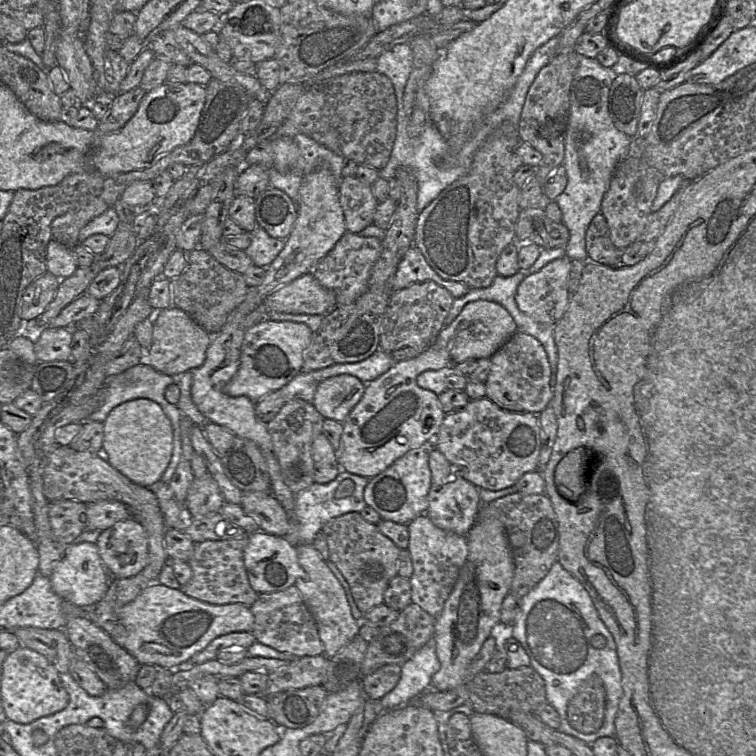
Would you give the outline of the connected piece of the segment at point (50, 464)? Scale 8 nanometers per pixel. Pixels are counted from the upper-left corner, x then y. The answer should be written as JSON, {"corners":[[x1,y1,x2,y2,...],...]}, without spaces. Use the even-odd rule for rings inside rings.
{"corners":[[57,446,48,456,43,474,43,494,48,501,74,500,84,504,101,500,115,500,128,507,133,518,145,530,148,540,148,562,136,575,126,578,113,578,108,589,95,607,99,620,116,620,117,612,127,603,133,601,142,590,154,582,167,562,164,548,165,524,158,500,148,488,140,486,114,469,107,460,98,457,95,453,80,452,69,446]]}

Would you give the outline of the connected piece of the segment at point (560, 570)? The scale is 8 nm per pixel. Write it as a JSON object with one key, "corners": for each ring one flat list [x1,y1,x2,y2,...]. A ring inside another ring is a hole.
{"corners":[[555,561,552,564,552,567,550,568,548,574,533,588,531,591,525,595,522,599,522,608,521,611,515,620,514,624,510,627,510,636,514,637,516,640,518,640,523,648,525,649,526,653,528,654,530,658,530,666,533,667,539,675,543,678,545,681,545,687,546,687,546,700,547,702,558,712,560,717,560,726,557,729,559,732,571,735,577,739,580,739,584,741,585,743,591,745,593,742,595,742,598,738,601,737,615,737,615,717,618,710,618,706,620,703,620,700,623,695,623,688,621,684,621,670,619,666,619,660,617,655,617,648,614,641,613,636,611,635,610,631,607,629,603,621,601,620,598,611,589,595,587,590,583,587,583,585,575,578,573,577,568,571,566,571,562,565,559,563,559,561],[597,674,603,681,604,687,606,690,606,706,605,706,605,716,603,725,601,728,591,734,584,734,577,730,575,730,568,721,567,716,567,709,568,704,572,697,578,692,579,686,590,677,590,675]]}

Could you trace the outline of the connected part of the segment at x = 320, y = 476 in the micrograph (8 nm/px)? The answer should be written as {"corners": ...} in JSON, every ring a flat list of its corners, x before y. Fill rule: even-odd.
{"corners":[[323,433,318,434,313,441,312,458,314,482,328,483,337,477,339,463,336,450]]}

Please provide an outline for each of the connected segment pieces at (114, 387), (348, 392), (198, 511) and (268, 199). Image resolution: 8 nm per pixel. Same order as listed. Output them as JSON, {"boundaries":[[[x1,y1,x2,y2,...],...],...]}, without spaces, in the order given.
{"boundaries":[[[143,364,135,365,127,369,126,371,118,375,108,377,105,380,105,383,103,385,104,401,101,404,101,406,99,406,88,417,88,420,103,423,108,413,114,407,125,401,137,399,137,398,145,398,156,402,162,408,164,414,169,419,172,427,171,459,161,477,161,480,165,483,168,483,168,481,171,479,178,463,181,460,181,440,180,440,180,425,179,425,181,412,176,407,176,405,169,403,164,397,164,389,172,383,174,383,174,379,170,375,158,372,148,365,143,365]],[[350,374,322,381,316,389,313,405,325,418,344,422,365,392,366,384]],[[208,472,206,477,192,480,185,499,185,506,192,518,218,512,223,503,219,486]],[[270,187,255,199,255,218,271,237,287,239,297,219,297,205,284,191]]]}

